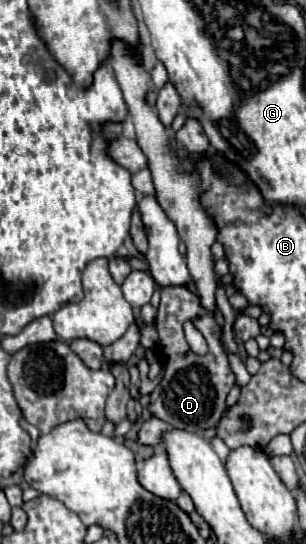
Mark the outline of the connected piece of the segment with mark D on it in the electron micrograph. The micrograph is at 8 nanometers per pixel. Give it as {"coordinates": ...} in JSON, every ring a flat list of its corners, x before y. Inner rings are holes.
{"coordinates":[[164,287,156,329,160,335,160,351,162,355,166,355,166,373,160,385,150,395,150,413,176,429,204,435,206,429,216,427,216,423,220,421,226,409,226,395,236,383,236,377,228,363,228,355,224,353,220,343,222,327,216,323,214,313,200,305,200,297,196,293,188,291,186,287],[186,319,192,319,198,331,208,341,208,353,204,357,192,353,184,339,182,323]]}

